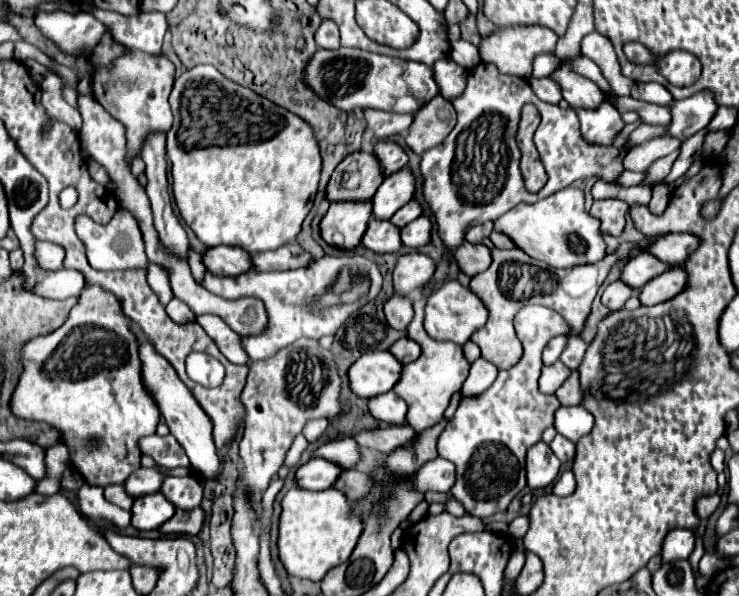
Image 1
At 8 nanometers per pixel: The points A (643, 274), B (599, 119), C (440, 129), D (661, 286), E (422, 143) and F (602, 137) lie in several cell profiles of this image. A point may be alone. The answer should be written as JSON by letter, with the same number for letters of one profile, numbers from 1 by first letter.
{"A":1,"B":2,"C":3,"D":4,"E":3,"F":2}

